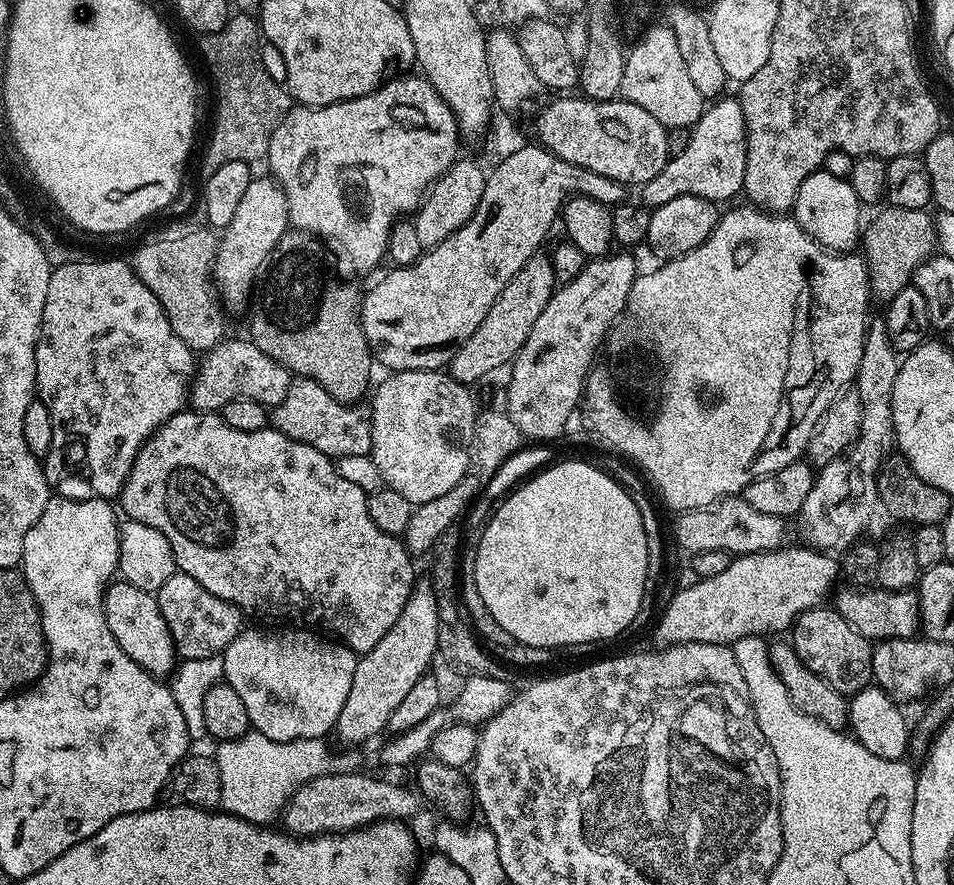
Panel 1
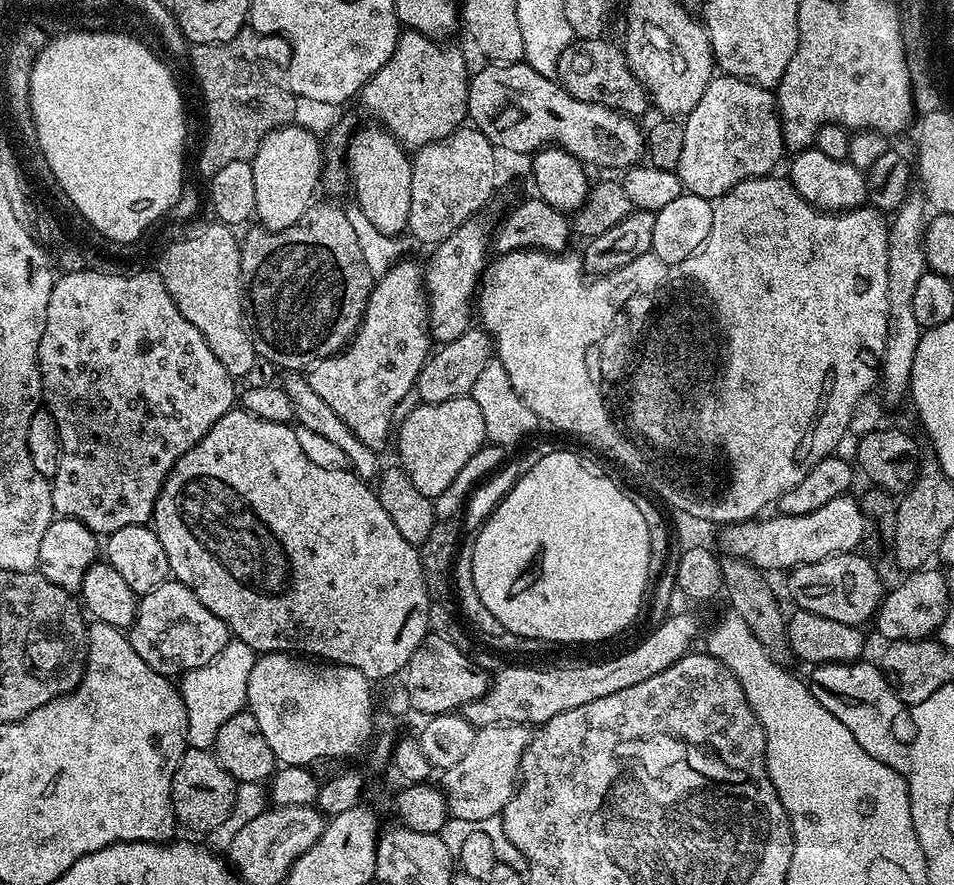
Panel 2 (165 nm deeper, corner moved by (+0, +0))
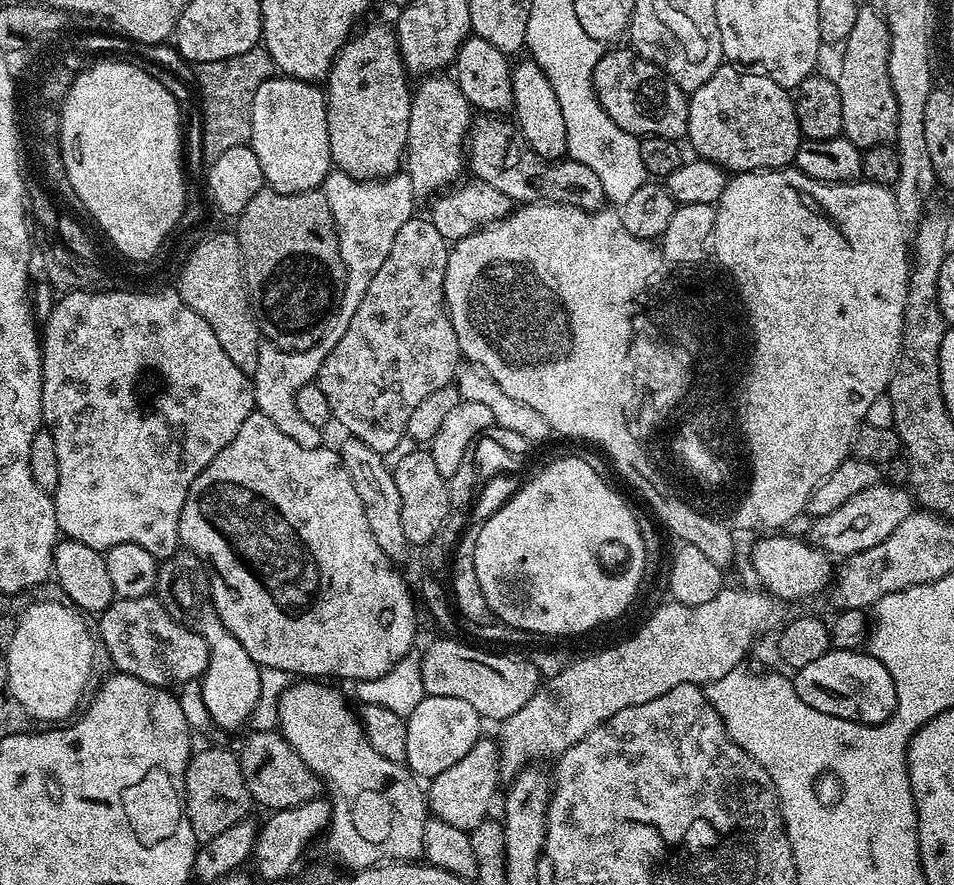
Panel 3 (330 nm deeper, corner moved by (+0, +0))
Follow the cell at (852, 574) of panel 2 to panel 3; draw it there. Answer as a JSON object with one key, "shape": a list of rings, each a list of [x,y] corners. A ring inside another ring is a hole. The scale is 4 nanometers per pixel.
{"shape":[[[764,534],[752,548],[752,568],[761,580],[763,591],[781,602],[808,600],[827,589],[834,580],[834,564],[821,548],[813,546],[807,539],[799,540],[788,534]]]}

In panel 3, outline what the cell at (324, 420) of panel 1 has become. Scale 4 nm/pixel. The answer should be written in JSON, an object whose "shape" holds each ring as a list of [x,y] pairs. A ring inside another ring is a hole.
{"shape":[[[431,219],[408,220],[406,226],[398,230],[398,238],[394,238],[394,246],[390,246],[386,262],[382,262],[366,294],[362,294],[362,302],[358,302],[358,310],[354,310],[354,318],[350,318],[346,334],[338,338],[334,350],[330,350],[320,367],[318,383],[322,394],[326,394],[326,402],[330,402],[333,421],[337,425],[340,423],[351,439],[366,442],[366,446],[375,452],[383,454],[394,450],[407,433],[414,409],[425,398],[430,398],[434,390],[447,388],[457,379],[462,357],[458,334],[454,334],[454,326],[444,303],[449,251],[449,241],[434,230]]]}

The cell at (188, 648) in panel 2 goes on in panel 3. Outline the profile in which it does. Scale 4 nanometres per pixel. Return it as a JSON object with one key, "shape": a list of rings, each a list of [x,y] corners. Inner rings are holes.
{"shape":[[[155,595],[113,599],[111,606],[99,613],[98,620],[98,639],[109,651],[111,667],[116,672],[142,678],[142,682],[159,688],[171,689],[172,684],[183,686],[199,681],[208,668],[208,647],[204,639],[187,623],[171,616]]]}

